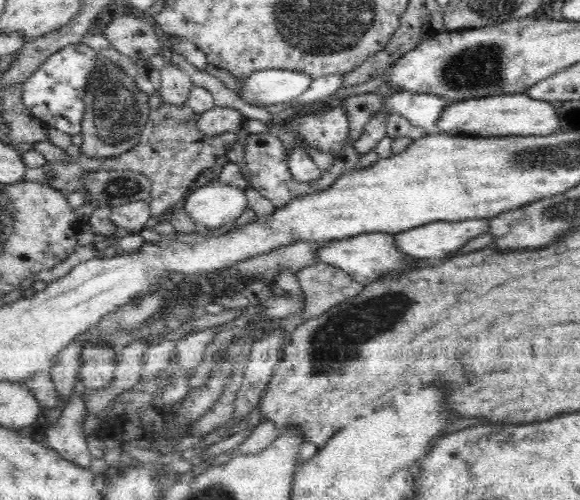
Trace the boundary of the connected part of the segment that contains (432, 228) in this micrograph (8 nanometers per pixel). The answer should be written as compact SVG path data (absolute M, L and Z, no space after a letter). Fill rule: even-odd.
M484 218L459 222L436 222L396 233L401 249L415 259L448 260L468 240L489 232L492 224Z

